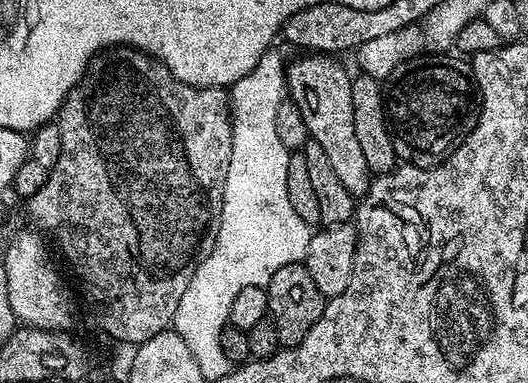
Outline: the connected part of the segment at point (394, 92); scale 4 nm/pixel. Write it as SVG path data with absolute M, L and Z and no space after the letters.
M420 58L405 59L383 80L384 113L388 116L388 129L392 133L397 160L414 167L437 167L476 128L476 121L480 117L480 97L476 81L472 78L471 66L463 58Z

